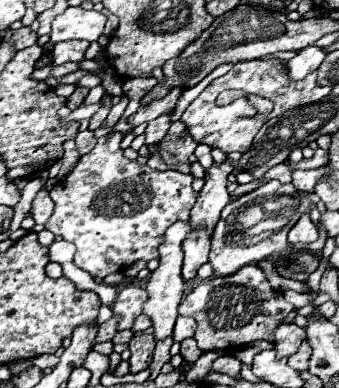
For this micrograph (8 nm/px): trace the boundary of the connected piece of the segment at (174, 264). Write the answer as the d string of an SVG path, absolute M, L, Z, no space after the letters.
M176 222L166 230L166 242L160 246L160 266L150 274L146 292L148 292L148 302L144 304L144 314L148 314L154 322L154 336L156 340L162 340L172 334L174 322L178 318L178 304L182 302L184 296L184 278L180 274L182 268L182 240L190 232L188 222Z

